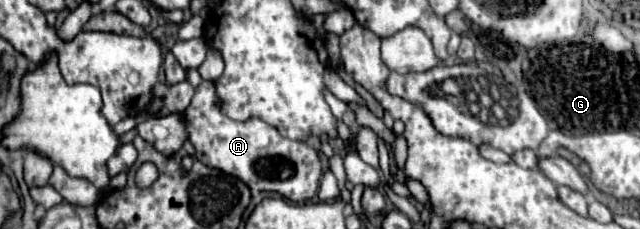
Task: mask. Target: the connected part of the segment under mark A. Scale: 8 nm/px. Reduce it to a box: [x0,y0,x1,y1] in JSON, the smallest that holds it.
[185,81,323,201]

